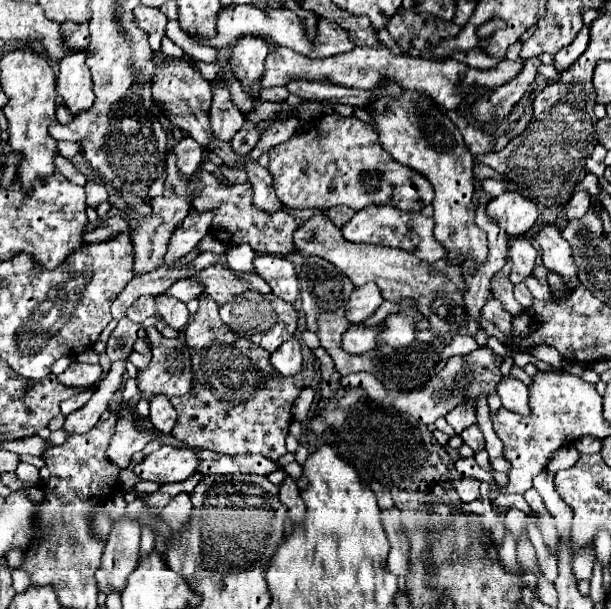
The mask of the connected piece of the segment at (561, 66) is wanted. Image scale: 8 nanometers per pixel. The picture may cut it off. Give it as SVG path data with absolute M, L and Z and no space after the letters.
M584 26L584 28L578 32L576 40L574 40L570 46L562 48L562 50L554 56L554 66L556 66L558 72L562 72L562 70L566 70L568 66L572 66L574 60L578 60L578 58L584 54L584 50L586 50L586 46L588 46L588 32L590 32L590 28Z

